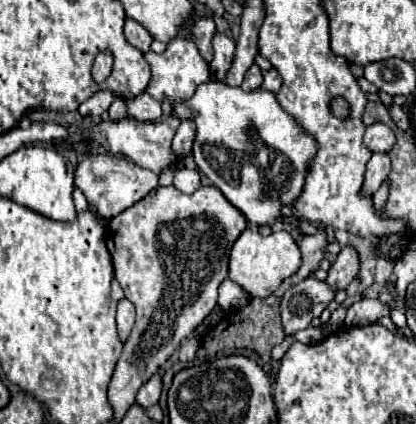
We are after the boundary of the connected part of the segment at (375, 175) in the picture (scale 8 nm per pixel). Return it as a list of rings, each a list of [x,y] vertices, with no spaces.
[[[373,155],[369,159],[369,163],[367,163],[367,171],[365,171],[365,181],[363,181],[363,187],[361,187],[361,195],[371,197],[381,187],[381,183],[387,179],[389,171],[391,171],[389,155]]]

